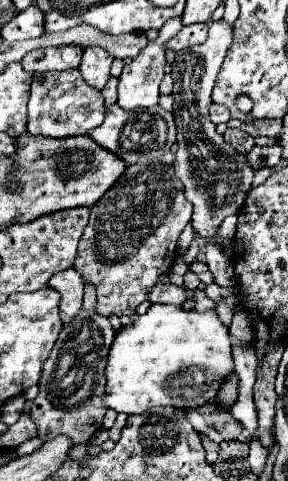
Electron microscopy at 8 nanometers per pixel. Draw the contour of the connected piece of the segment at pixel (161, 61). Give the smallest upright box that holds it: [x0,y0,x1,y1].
[118,17,182,111]

